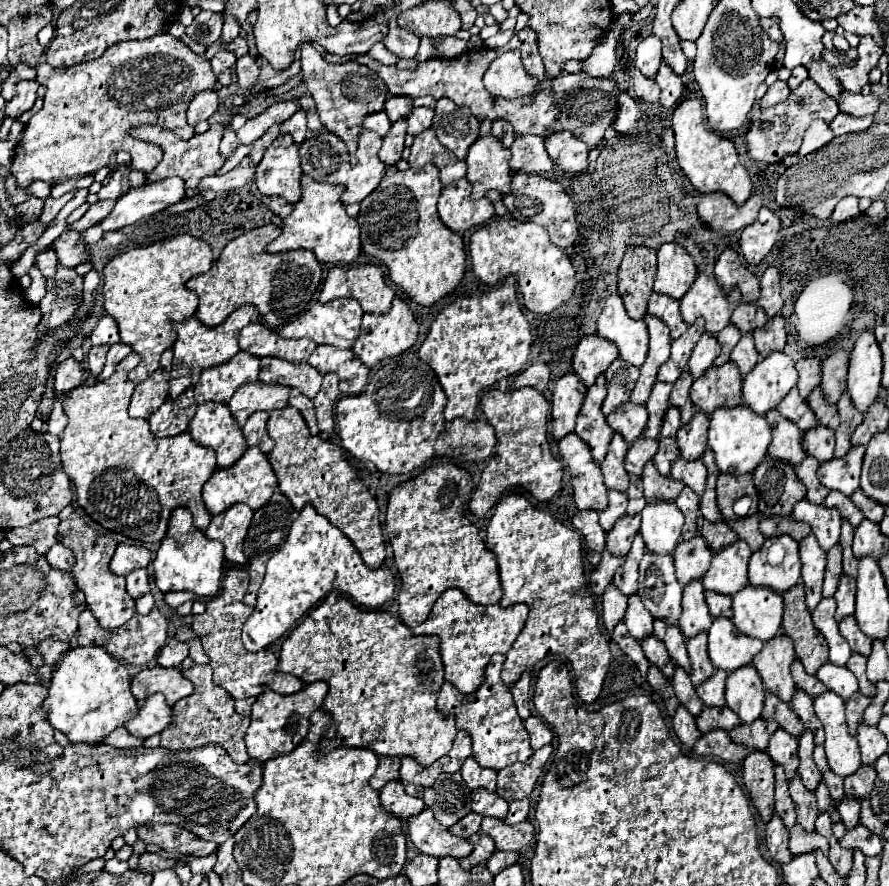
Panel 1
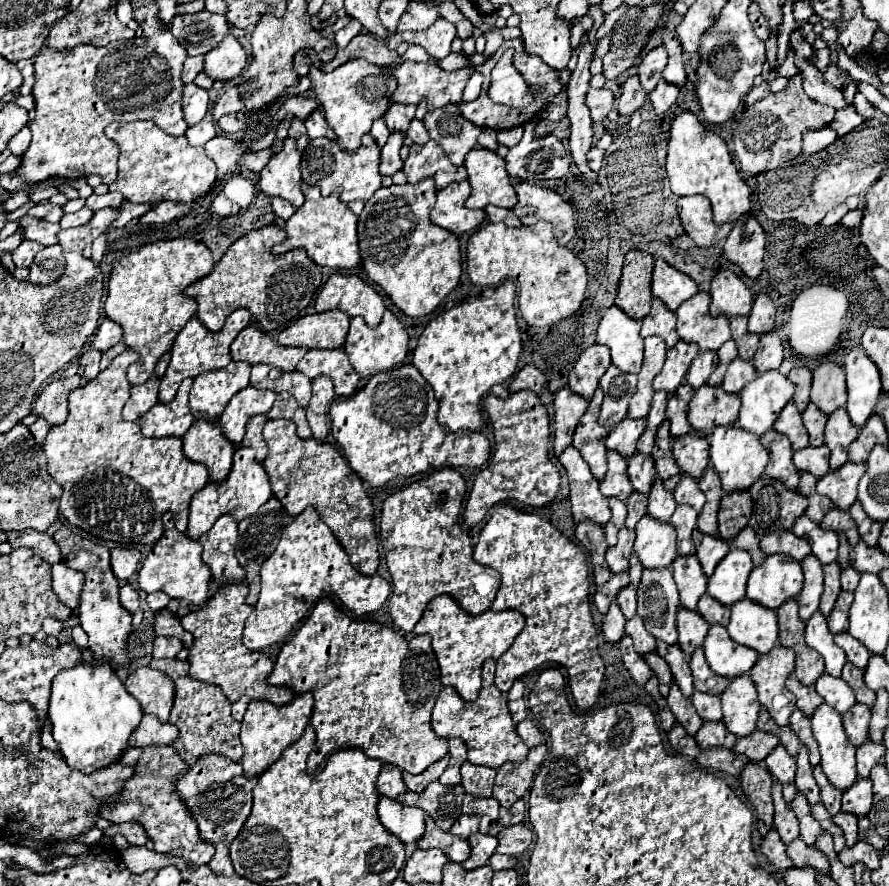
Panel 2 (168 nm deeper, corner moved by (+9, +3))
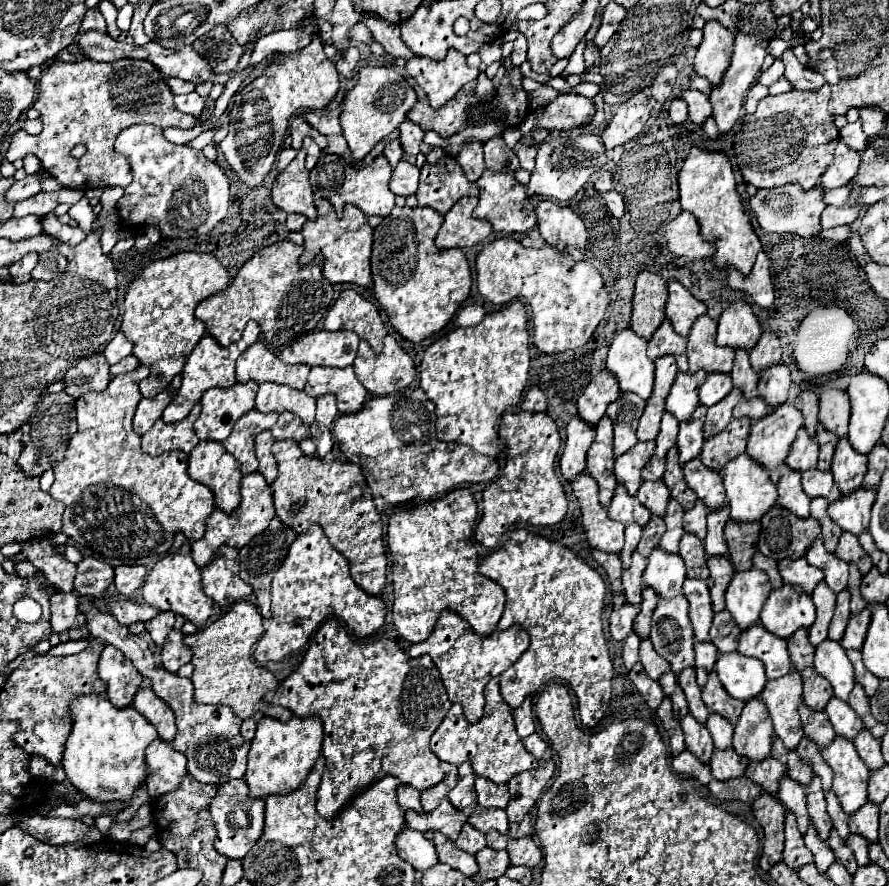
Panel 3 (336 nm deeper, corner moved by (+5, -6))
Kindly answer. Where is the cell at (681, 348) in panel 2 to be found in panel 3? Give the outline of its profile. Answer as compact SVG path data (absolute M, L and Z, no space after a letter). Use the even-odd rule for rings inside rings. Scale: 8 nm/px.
M681 371L671 387L665 411L669 411L677 421L689 421L699 405L699 387L705 377L705 371L697 371L697 375Z

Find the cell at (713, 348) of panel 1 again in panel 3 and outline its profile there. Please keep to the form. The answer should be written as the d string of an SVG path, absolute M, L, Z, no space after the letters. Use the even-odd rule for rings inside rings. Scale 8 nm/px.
M707 375L701 391L699 391L699 397L701 397L701 403L705 407L711 407L715 403L719 403L721 399L725 399L725 395L729 395L733 389L731 385L731 377L729 375Z

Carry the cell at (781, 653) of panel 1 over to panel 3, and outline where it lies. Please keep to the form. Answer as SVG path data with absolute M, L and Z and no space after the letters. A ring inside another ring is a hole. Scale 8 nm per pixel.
M791 671L789 675L775 679L773 683L765 685L765 691L761 693L763 703L769 709L769 715L775 725L775 735L783 741L785 749L795 751L799 741L803 739L801 721L799 721L799 705L801 699L803 681L797 671Z

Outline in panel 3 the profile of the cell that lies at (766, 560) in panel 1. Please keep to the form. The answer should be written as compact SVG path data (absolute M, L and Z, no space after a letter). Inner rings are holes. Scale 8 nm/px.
M783 585L781 589L771 591L761 611L761 625L781 639L789 639L801 627L809 629L813 621L815 607L811 597L793 585Z

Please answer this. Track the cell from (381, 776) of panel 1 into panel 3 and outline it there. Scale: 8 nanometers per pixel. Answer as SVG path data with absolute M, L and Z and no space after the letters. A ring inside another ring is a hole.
M399 785L399 789L397 789L397 797L399 797L399 803L401 803L401 807L403 807L403 809L423 811L421 801L419 801L421 791L417 791L417 789L409 787L409 785Z

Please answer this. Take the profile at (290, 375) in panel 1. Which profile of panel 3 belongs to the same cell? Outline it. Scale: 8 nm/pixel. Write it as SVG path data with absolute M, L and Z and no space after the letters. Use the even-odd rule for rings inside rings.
M261 383L259 385L259 393L257 393L257 399L255 399L255 409L261 411L261 413L289 411L289 413L297 415L307 427L315 419L315 399L313 397L309 397L305 391L299 391L299 389L293 389L293 387L281 387L281 385L275 385L275 383Z

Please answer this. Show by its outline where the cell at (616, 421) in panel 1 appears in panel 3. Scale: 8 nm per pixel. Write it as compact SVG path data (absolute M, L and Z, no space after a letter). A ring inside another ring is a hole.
M637 443L629 455L621 455L621 459L615 459L615 477L617 483L625 485L629 495L635 495L641 487L641 471L647 465L647 461L653 457L655 445L653 443Z

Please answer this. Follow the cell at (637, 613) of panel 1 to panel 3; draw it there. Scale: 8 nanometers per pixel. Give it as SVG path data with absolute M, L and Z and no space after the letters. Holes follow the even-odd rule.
M645 639L641 641L641 647L639 647L639 655L641 655L641 663L645 667L645 673L653 679L653 681L659 681L659 677L667 671L671 671L669 663L665 663L665 659L661 659L661 655L657 655L657 651L653 649L651 641Z

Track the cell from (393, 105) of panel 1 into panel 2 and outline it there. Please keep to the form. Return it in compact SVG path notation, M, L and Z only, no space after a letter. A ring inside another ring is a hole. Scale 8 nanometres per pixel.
M391 102L389 108L387 108L387 112L385 112L385 116L383 116L383 120L385 120L385 124L387 124L389 130L401 130L401 132L405 132L413 116L415 116L415 106L405 106L405 104Z

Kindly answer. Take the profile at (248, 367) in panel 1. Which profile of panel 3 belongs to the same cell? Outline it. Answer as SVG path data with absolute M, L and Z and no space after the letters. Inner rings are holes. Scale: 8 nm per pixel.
M237 383L227 389L209 389L203 399L201 399L201 415L195 423L195 433L201 441L225 441L229 433L233 431L233 425L237 423L239 417L243 417L247 411L255 407L255 395L257 395L259 385L257 383Z

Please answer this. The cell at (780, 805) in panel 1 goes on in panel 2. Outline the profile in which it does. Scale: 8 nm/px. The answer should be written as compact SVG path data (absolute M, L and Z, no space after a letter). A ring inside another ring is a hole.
M777 780L773 782L771 798L773 798L773 804L775 804L775 824L773 826L779 832L783 844L789 844L793 838L799 836L799 824L797 824L795 814L789 808L789 804L783 800L783 796L781 796L781 784Z

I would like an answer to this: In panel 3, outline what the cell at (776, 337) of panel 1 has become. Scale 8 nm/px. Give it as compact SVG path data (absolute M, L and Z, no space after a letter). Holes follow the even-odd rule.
M785 365L771 367L771 371L765 371L765 375L759 377L759 397L765 399L765 403L775 409L783 403L787 403L789 397L789 385L791 385L791 373Z

